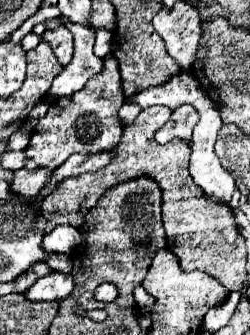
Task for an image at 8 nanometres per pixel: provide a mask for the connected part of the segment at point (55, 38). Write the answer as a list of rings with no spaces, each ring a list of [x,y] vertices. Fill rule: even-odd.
[[[60,25],[54,31],[44,31],[42,41],[46,41],[52,47],[60,65],[70,63],[70,59],[72,59],[72,33],[68,31],[66,25]]]

